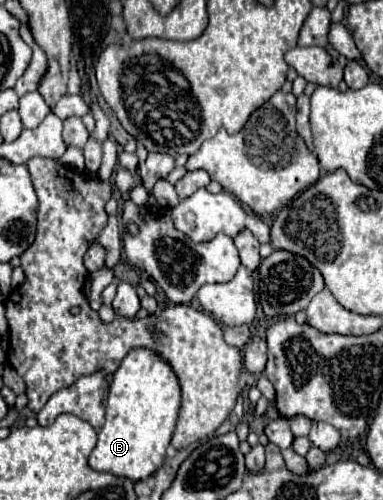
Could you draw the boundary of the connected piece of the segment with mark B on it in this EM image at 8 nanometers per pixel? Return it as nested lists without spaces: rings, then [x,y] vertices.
[[[133,349],[113,373],[107,399],[107,419],[99,431],[97,447],[89,455],[89,467],[99,473],[127,477],[133,483],[155,475],[163,465],[179,405],[179,383],[169,363],[151,349]]]

